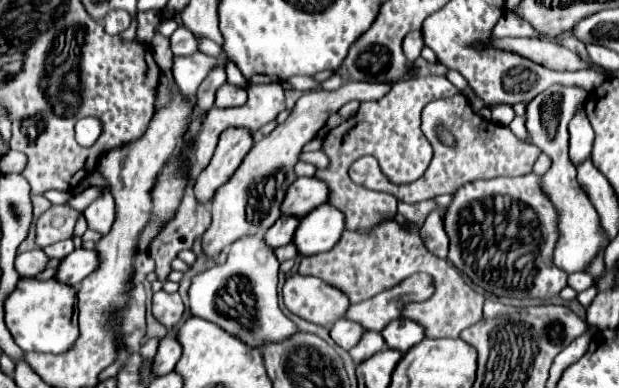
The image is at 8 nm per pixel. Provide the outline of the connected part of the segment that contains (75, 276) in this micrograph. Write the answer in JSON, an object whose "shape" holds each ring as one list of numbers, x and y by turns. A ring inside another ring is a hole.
{"shape":[[79,248,79,250,71,252,69,256,65,256,61,260,61,264,57,266,57,274,53,278,57,278,57,282,61,282,61,284,77,286,95,268,97,268,97,254,95,254,95,250]]}

